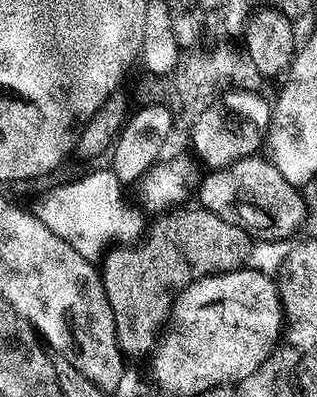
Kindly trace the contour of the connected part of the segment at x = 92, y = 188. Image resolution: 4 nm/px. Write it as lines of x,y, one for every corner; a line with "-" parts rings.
110,168
90,172
78,180
54,187
43,198
38,217
50,232
66,240
80,256
97,263
112,245
135,243
146,230
146,222
144,226
144,220
138,213
118,208
121,188
122,183

